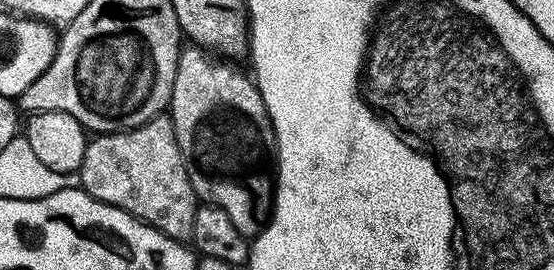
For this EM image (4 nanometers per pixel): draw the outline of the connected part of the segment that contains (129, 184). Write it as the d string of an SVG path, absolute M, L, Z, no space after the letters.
M161 115L136 129L93 136L78 170L85 193L153 225L170 239L192 241L198 198L178 145L171 116Z

